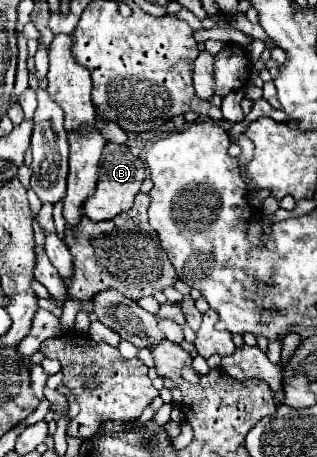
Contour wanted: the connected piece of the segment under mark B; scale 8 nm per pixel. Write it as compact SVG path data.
M107 142L104 147L99 167L96 191L94 195L90 195L90 199L86 199L84 213L94 221L106 221L132 207L132 201L140 191L142 181L146 179L146 169L144 163L130 151L130 147L111 142Z

